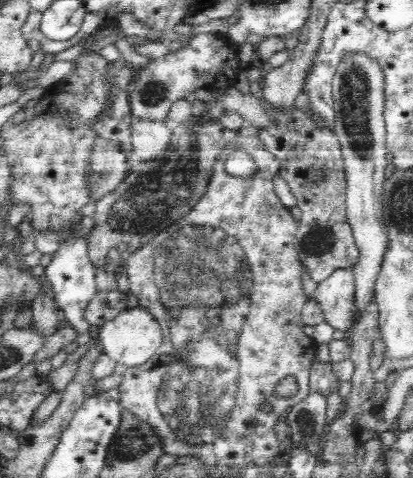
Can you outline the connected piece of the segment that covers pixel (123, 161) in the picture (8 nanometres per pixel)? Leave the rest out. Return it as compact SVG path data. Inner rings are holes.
M97 138L90 168L90 200L96 202L123 182L131 163L122 147L112 139Z

